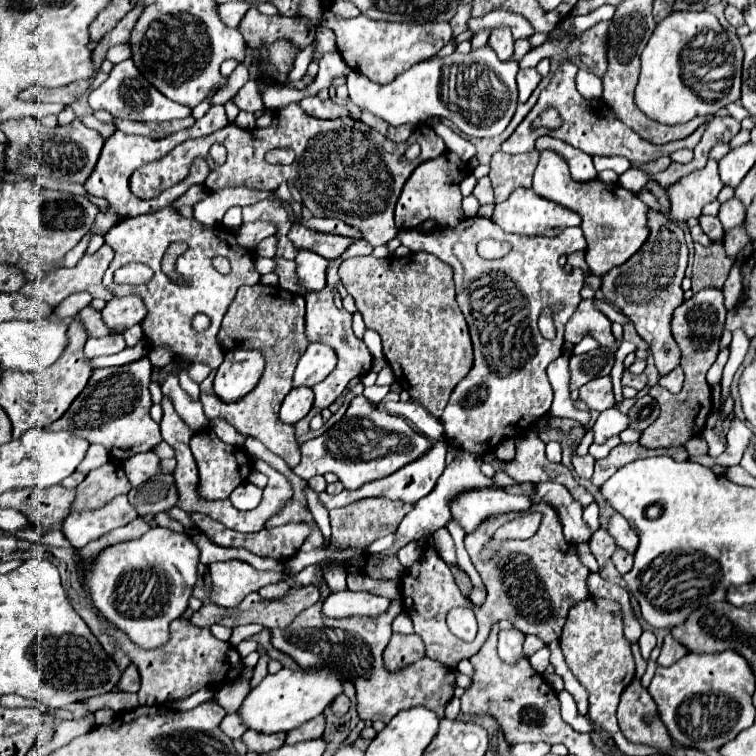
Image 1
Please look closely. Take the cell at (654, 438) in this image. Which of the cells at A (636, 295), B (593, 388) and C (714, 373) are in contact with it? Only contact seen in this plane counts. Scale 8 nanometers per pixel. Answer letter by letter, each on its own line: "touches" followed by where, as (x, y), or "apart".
A: touches (673, 335)
B: apart
C: touches (709, 368)

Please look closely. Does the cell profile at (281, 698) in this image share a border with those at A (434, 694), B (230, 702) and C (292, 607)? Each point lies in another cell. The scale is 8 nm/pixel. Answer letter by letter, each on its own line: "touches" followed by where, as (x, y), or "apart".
A: touches (326, 668)
B: touches (243, 700)
C: apart

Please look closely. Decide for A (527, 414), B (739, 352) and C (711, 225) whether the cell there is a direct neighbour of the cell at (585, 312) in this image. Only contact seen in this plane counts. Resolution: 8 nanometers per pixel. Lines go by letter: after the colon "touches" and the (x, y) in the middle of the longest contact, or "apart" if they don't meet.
A: touches (568, 319)
B: apart
C: apart

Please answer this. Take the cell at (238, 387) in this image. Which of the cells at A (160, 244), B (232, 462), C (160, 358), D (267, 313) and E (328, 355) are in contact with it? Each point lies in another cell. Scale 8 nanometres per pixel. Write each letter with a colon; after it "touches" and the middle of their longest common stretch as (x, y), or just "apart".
A: touches (222, 361)
B: apart
C: apart
D: touches (257, 380)
E: apart

